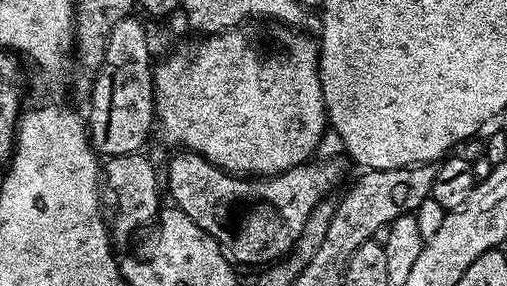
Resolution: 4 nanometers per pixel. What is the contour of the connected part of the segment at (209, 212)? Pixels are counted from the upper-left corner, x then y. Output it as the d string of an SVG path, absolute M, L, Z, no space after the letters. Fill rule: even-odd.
M183 149L175 152L176 156L168 163L168 179L166 175L166 195L171 202L198 229L210 233L214 241L218 241L224 248L233 264L260 263L259 265L271 265L284 258L293 247L296 246L298 237L302 233L304 223L310 217L314 205L321 203L324 198L333 194L332 190L344 179L345 160L340 157L328 157L324 163L309 161L283 171L280 175L269 177L241 177L224 171L221 167L215 167L210 161L206 161L200 155L194 155Z

